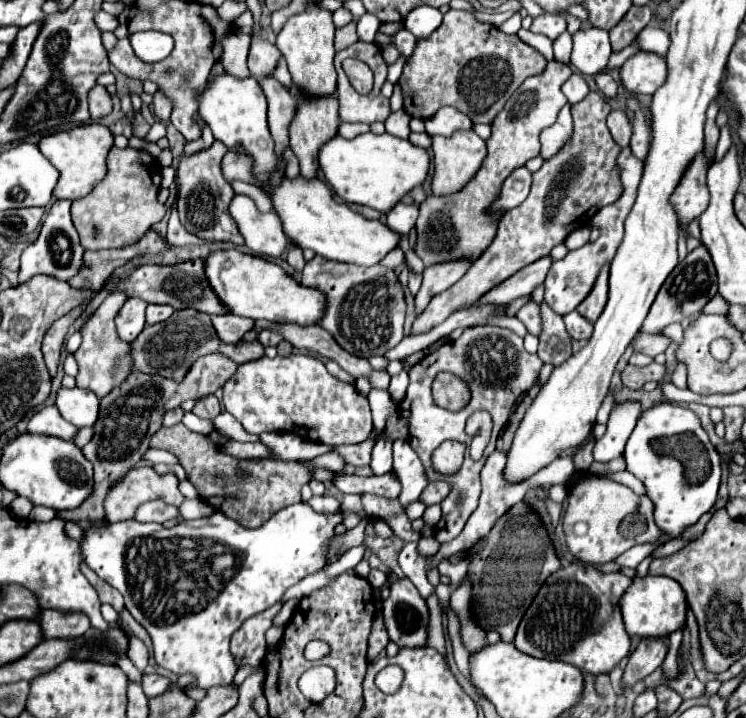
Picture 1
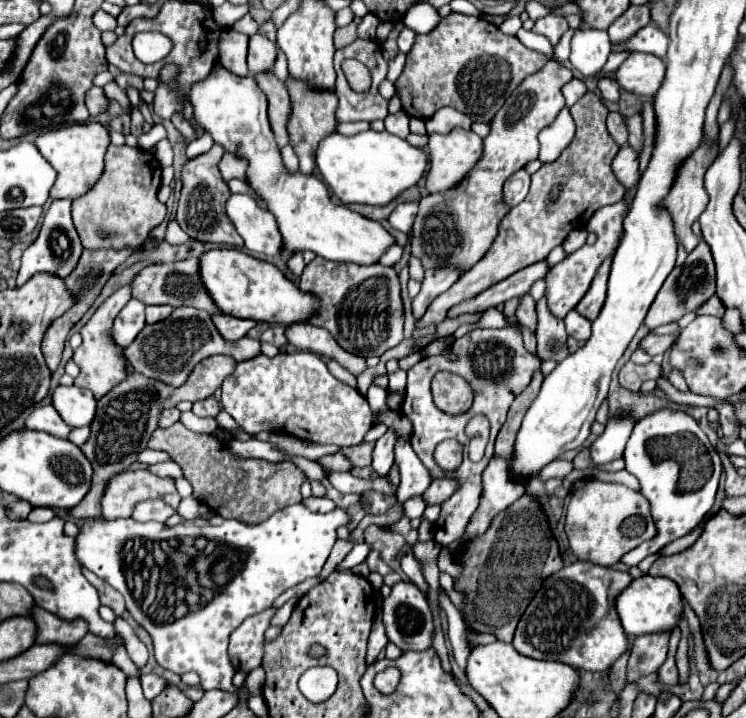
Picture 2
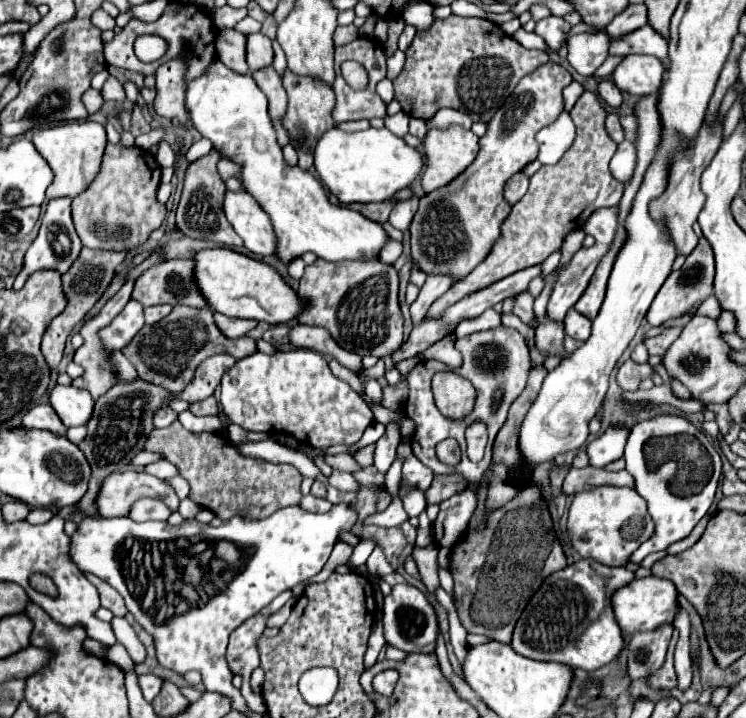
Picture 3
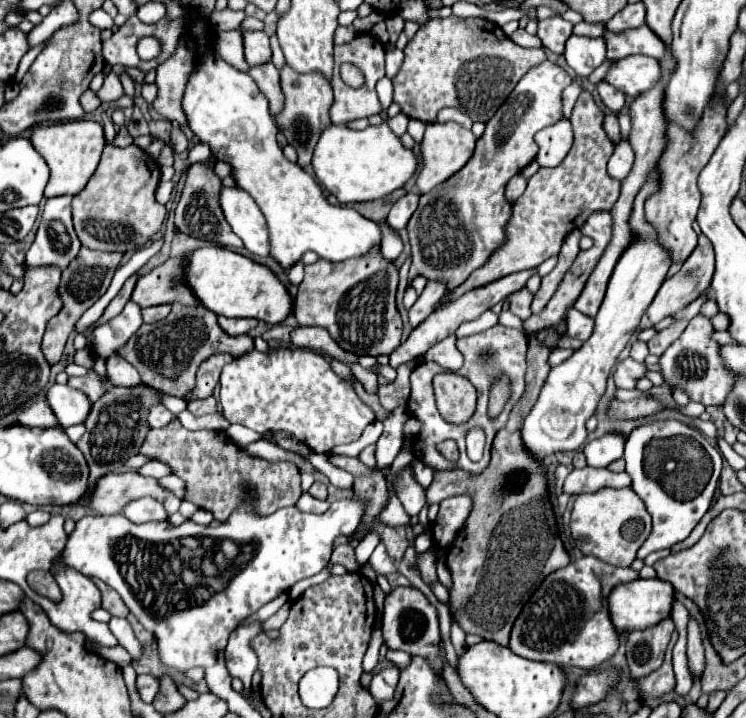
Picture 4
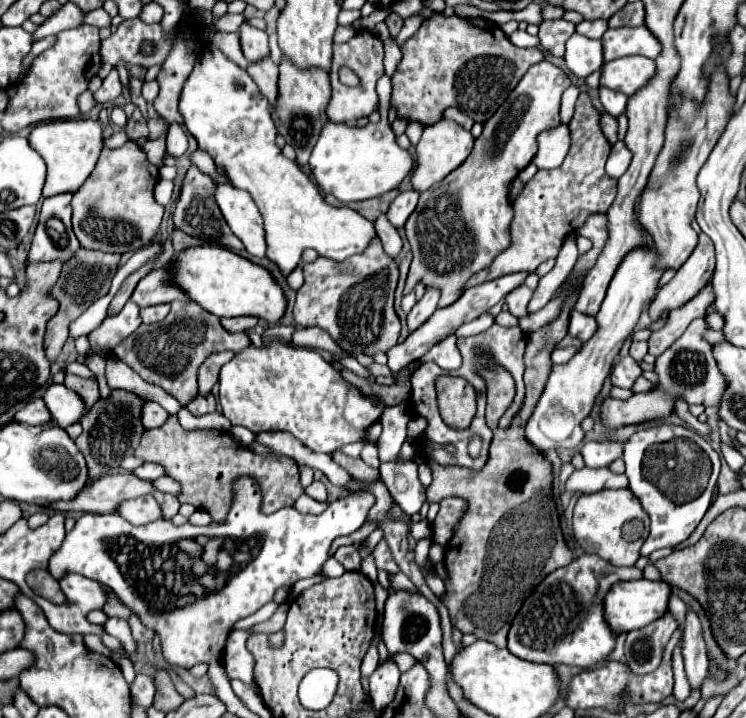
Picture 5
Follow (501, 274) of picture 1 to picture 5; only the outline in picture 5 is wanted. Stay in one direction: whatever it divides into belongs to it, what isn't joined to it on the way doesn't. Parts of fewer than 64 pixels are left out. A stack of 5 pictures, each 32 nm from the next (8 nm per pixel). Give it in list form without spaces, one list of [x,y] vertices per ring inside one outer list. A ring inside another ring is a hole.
[[[582,92],[574,116],[570,120],[572,146],[562,166],[554,170],[538,170],[534,178],[526,184],[524,192],[514,200],[514,218],[510,224],[510,246],[502,250],[488,268],[476,272],[464,286],[472,288],[488,280],[514,274],[514,272],[534,272],[544,260],[556,258],[564,238],[586,222],[590,214],[608,212],[612,200],[616,198],[616,180],[604,170],[608,152],[612,144],[606,140],[600,128],[600,110],[594,108],[588,92]]]

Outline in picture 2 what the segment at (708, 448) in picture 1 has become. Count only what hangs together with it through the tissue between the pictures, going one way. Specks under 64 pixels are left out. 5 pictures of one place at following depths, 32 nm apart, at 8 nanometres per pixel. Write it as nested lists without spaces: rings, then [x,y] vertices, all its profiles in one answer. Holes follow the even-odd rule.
[[[668,406],[654,410],[636,422],[624,450],[624,460],[626,470],[640,480],[642,494],[652,504],[652,518],[658,528],[654,540],[640,544],[620,558],[620,564],[624,566],[638,566],[648,554],[656,554],[668,542],[688,534],[702,516],[710,512],[722,474],[722,462],[694,416],[688,410]],[[690,480],[698,480],[696,490],[690,490]]]

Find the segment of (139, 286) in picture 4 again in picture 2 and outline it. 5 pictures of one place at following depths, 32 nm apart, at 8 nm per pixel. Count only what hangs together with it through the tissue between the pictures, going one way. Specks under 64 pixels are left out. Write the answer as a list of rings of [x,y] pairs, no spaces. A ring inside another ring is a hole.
[[[182,260],[182,262],[172,262],[172,264],[152,264],[142,268],[134,278],[132,278],[132,298],[142,300],[144,304],[168,304],[172,308],[180,306],[192,306],[198,310],[206,310],[210,314],[220,312],[216,304],[212,304],[212,296],[204,292],[204,284],[200,284],[200,268],[198,260]]]

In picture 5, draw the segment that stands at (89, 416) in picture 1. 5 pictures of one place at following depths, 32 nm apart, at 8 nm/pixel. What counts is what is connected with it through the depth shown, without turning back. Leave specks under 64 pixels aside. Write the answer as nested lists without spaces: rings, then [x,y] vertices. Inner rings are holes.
[[[50,384],[44,394],[44,402],[48,404],[52,418],[60,428],[68,428],[70,424],[80,422],[88,412],[88,406],[84,406],[84,398],[64,384]]]

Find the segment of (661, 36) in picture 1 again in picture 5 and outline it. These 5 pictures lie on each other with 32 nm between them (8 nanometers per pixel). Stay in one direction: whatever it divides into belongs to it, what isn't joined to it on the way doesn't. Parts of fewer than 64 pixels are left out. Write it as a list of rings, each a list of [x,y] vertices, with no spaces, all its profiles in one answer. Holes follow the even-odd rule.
[[[646,26],[640,28],[616,28],[606,30],[602,36],[604,44],[604,60],[616,60],[630,54],[640,54],[648,58],[656,58],[662,52],[662,44],[648,32]]]

